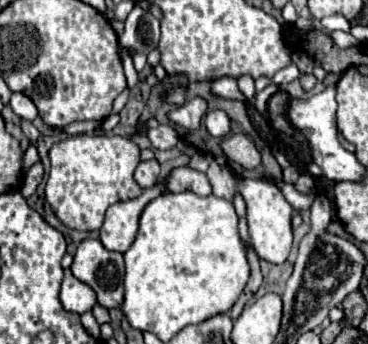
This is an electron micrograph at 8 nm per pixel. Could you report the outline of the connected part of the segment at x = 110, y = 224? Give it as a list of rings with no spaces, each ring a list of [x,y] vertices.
[[[158,182],[150,192],[144,192],[142,196],[128,200],[128,202],[118,202],[108,208],[106,220],[100,228],[100,240],[104,248],[116,250],[116,252],[126,252],[130,244],[136,238],[138,232],[138,220],[144,210],[144,206],[154,200],[160,192],[164,190],[164,182]]]

